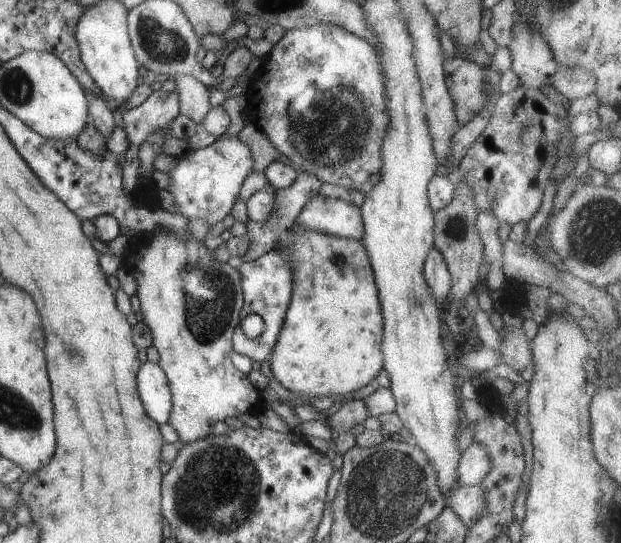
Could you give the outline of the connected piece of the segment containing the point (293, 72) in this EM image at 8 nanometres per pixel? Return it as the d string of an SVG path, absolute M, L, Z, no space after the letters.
M324 23L286 30L280 41L262 48L261 52L264 62L249 79L245 93L248 100L243 105L250 121L261 128L281 155L322 183L367 189L364 183L382 169L380 145L390 123L390 115L386 113L386 79L376 49L366 39L338 25Z

